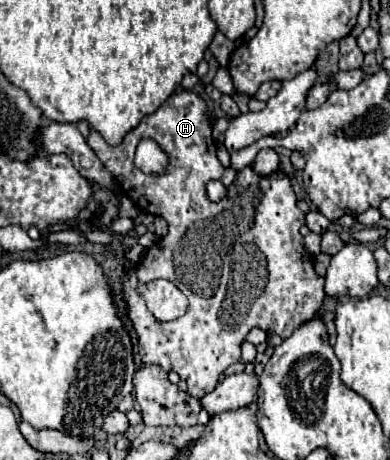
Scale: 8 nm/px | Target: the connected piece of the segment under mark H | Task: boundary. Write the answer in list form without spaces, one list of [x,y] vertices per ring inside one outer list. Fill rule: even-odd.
[[[193,91],[173,93],[155,113],[143,117],[141,123],[135,129],[131,129],[123,143],[117,147],[111,147],[97,131],[91,131],[87,145],[105,165],[105,169],[115,177],[121,189],[129,193],[129,197],[139,209],[159,215],[169,223],[169,233],[159,241],[159,245],[153,245],[145,253],[145,257],[131,271],[131,275],[123,275],[123,301],[127,307],[127,317],[137,333],[141,365],[159,365],[163,371],[177,371],[179,377],[187,381],[187,393],[195,399],[201,399],[203,395],[211,393],[211,389],[215,389],[219,375],[229,365],[241,359],[241,343],[253,327],[273,331],[285,339],[301,323],[309,321],[319,311],[325,299],[325,279],[315,273],[311,255],[305,255],[303,237],[299,233],[301,225],[305,225],[305,213],[295,205],[297,199],[291,189],[289,177],[283,171],[263,177],[255,173],[253,167],[245,167],[239,171],[237,179],[233,181],[233,185],[221,201],[211,203],[207,197],[205,185],[211,179],[221,179],[223,165],[217,159],[217,147],[211,137],[207,105],[199,95],[195,95]],[[143,137],[155,137],[155,141],[169,153],[171,167],[165,175],[145,175],[133,165],[135,147]],[[229,275],[233,299],[225,301],[229,289]],[[161,277],[173,281],[189,299],[187,313],[165,323],[153,319],[151,311],[147,311],[143,297],[137,293],[139,283],[149,283]]]

